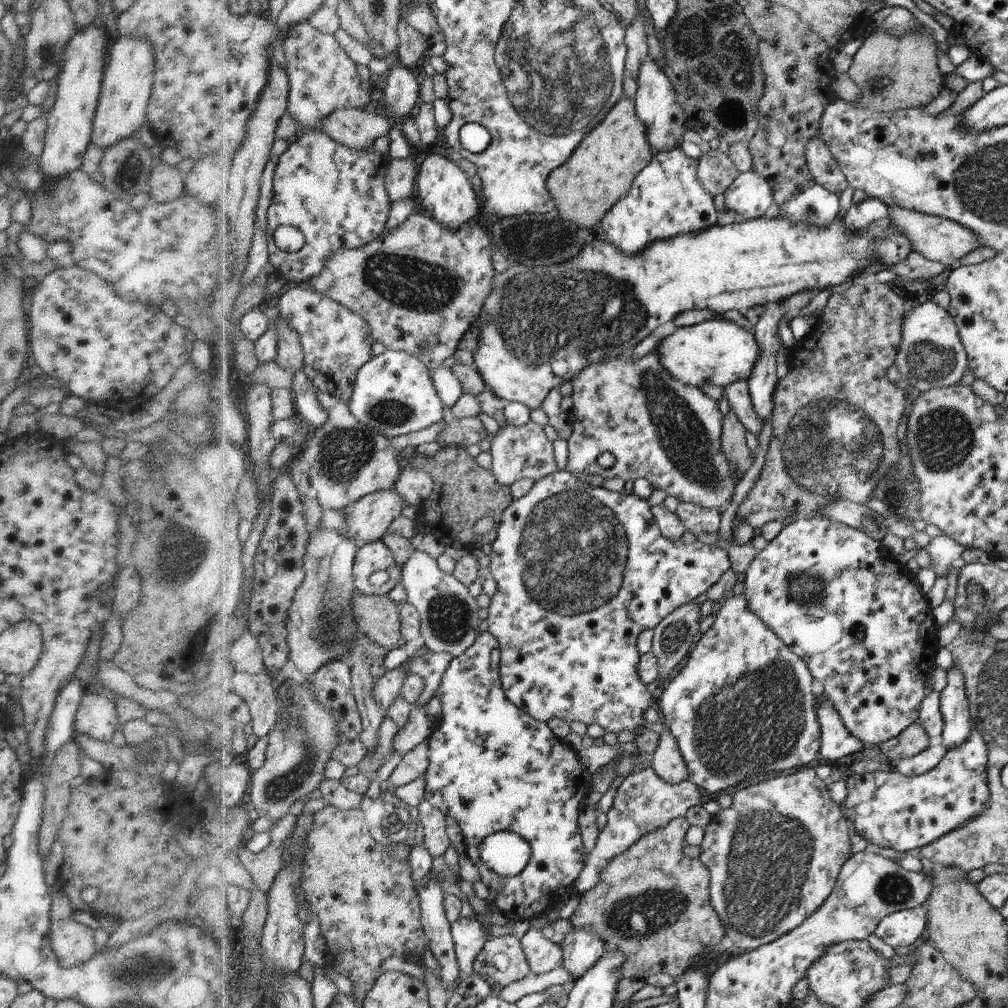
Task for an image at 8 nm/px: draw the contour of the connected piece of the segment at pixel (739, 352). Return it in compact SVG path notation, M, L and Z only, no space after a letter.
M722 318L677 328L671 336L663 338L654 351L662 357L662 364L677 380L696 387L710 383L724 389L740 380L748 380L758 359L761 359L756 334Z

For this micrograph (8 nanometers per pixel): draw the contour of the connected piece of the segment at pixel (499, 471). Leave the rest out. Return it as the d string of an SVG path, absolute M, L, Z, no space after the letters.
M532 420L526 424L511 422L502 426L492 439L492 449L489 452L492 453L491 472L500 485L510 487L522 478L540 481L559 470L556 466L552 442L546 437L544 428Z

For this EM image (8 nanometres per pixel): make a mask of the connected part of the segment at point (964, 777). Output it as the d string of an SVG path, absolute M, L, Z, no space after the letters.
M976 727L965 744L948 751L934 769L922 775L903 776L892 770L886 774L877 771L848 777L848 797L842 812L851 821L852 830L864 837L870 847L893 848L899 852L921 850L964 826L980 815L990 800L988 748Z

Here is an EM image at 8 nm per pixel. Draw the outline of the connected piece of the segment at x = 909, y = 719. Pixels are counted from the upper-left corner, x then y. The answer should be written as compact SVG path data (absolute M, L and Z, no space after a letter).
M821 514L797 519L758 552L744 583L750 611L805 662L813 678L822 683L824 696L836 706L846 728L864 745L879 747L918 720L918 708L926 696L924 680L936 666L939 626L920 592L916 574L898 562L877 538Z

